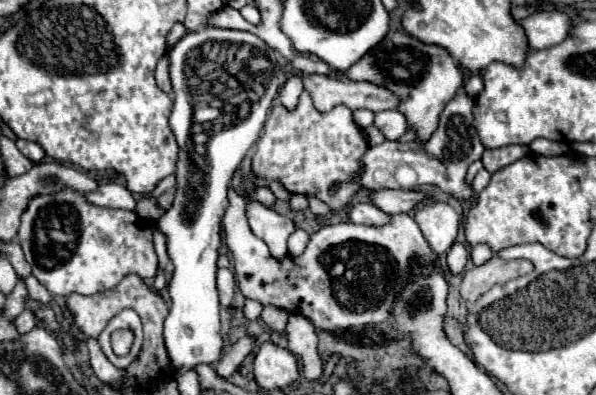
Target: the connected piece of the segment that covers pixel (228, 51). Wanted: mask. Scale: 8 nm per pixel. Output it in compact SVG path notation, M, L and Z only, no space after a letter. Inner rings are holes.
M204 28L200 32L184 34L168 52L170 60L170 80L174 88L174 108L170 114L170 126L180 146L178 154L178 192L172 206L158 220L158 228L166 234L168 254L174 262L174 276L170 280L170 314L164 322L164 342L170 358L174 376L184 374L198 364L214 364L222 358L222 324L220 324L220 304L216 292L216 260L220 248L220 218L226 210L226 192L230 188L230 178L242 164L248 150L256 144L258 134L266 122L272 100L280 88L280 66L276 62L274 50L262 42L258 36L240 30Z

